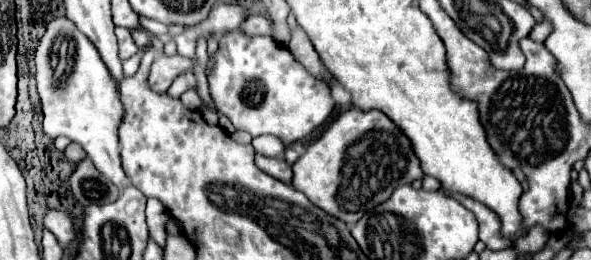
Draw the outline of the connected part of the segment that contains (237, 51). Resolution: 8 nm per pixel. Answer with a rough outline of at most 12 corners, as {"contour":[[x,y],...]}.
{"contour":[[223,36],[209,94],[289,146],[335,106],[271,36]]}

